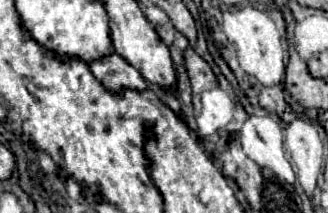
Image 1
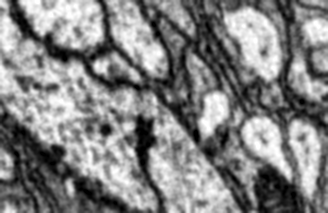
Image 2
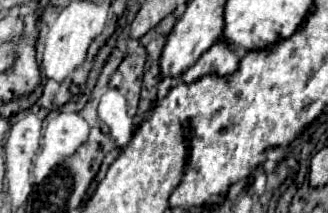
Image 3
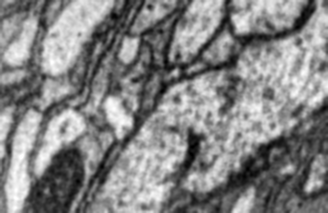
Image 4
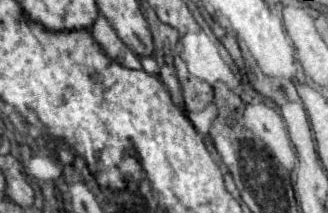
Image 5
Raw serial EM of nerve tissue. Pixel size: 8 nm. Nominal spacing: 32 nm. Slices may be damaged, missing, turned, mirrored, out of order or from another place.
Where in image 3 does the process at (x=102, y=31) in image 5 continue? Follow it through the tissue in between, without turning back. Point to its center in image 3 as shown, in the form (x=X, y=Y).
(x=220, y=61)

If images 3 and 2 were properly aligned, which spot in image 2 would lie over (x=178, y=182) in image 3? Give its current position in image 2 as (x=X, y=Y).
(x=149, y=182)

